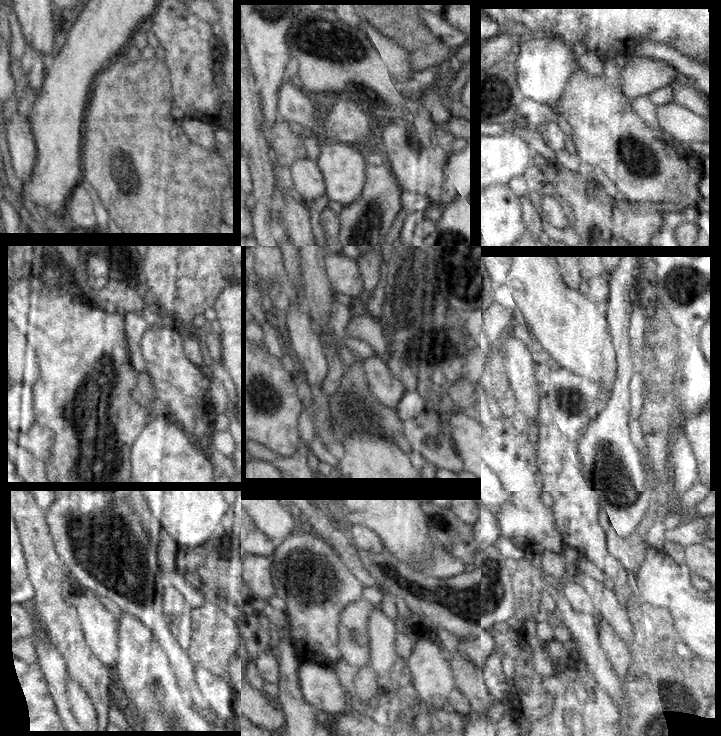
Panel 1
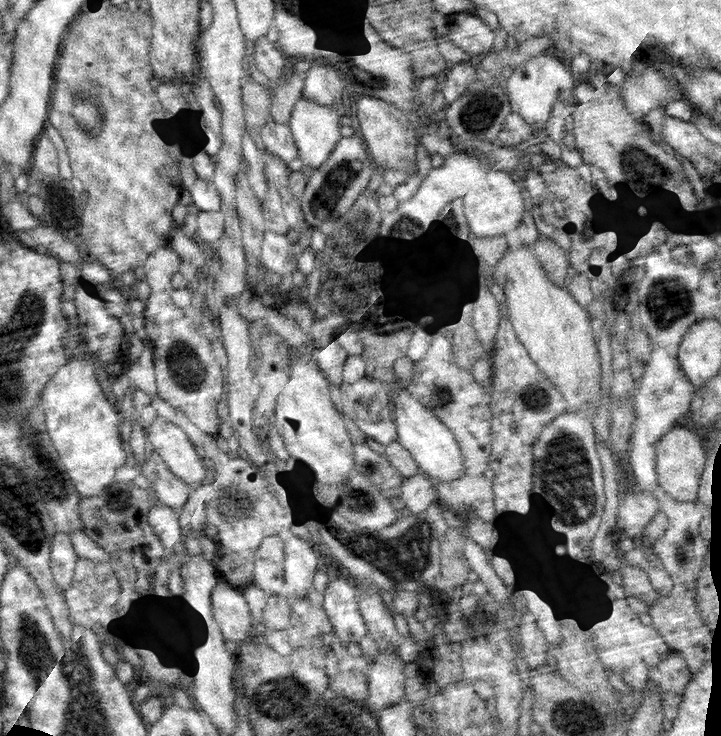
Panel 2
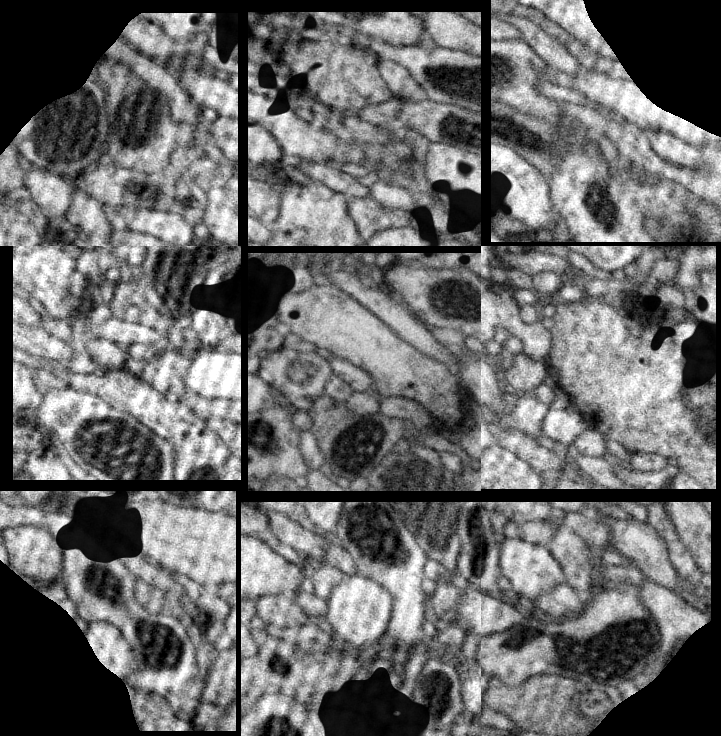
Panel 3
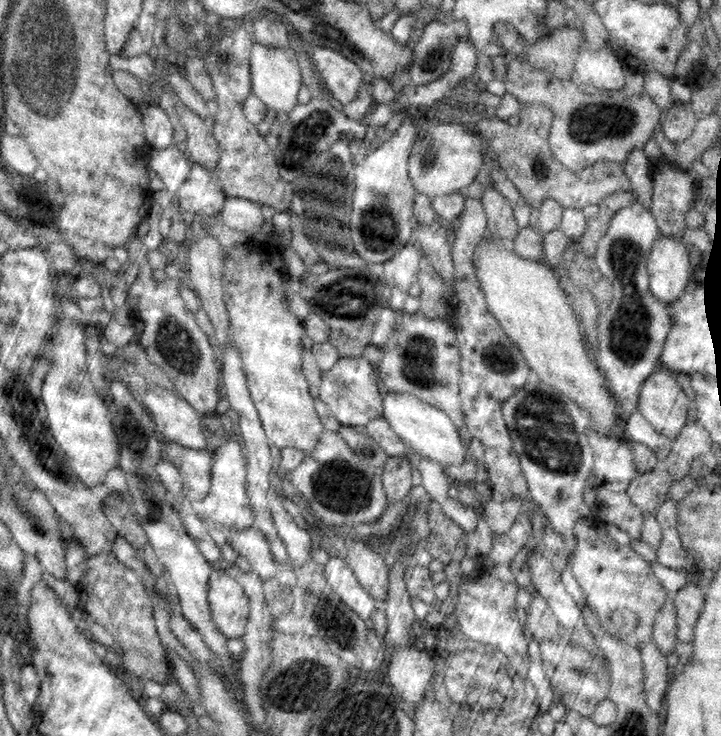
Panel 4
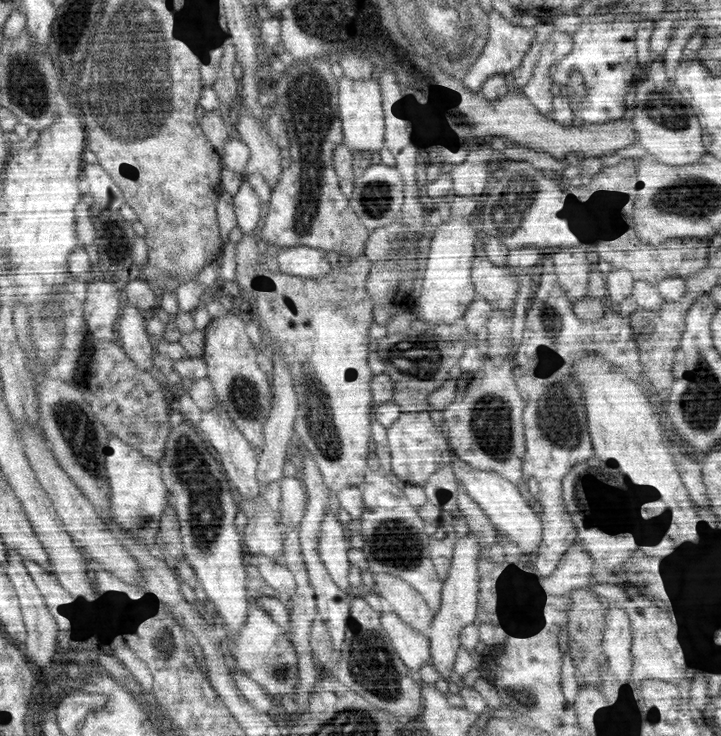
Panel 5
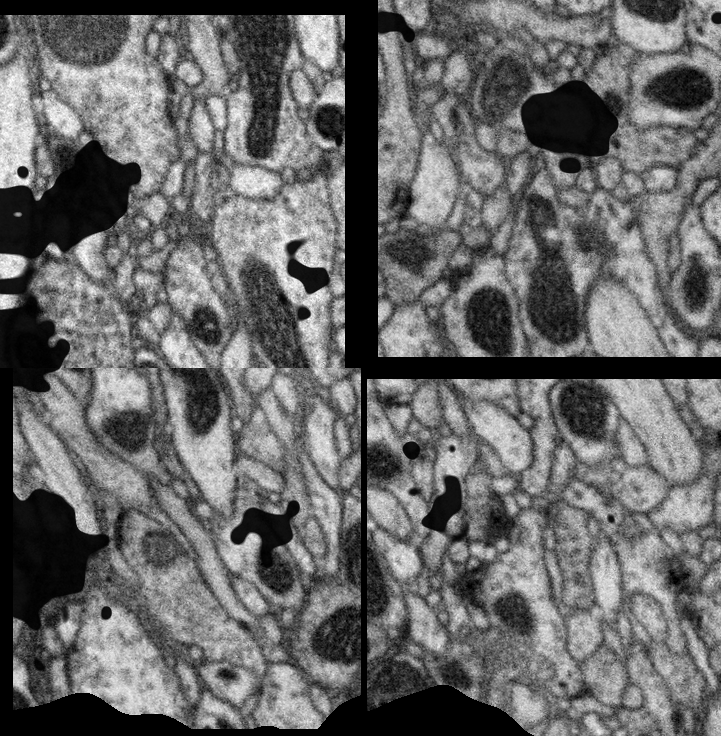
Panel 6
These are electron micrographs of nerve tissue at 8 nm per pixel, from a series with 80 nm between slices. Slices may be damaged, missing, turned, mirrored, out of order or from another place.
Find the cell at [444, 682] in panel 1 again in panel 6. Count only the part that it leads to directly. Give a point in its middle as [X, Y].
[403, 557]

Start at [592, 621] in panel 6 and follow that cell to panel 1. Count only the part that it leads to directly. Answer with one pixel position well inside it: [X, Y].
[618, 653]

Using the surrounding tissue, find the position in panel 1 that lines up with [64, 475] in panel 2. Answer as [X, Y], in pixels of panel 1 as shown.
[166, 530]

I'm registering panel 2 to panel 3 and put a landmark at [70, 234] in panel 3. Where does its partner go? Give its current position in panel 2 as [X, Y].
[413, 668]

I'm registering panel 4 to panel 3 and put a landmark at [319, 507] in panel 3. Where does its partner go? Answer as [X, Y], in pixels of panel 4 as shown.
[407, 272]

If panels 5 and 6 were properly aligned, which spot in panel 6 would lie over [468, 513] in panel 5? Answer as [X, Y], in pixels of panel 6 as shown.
[453, 428]

